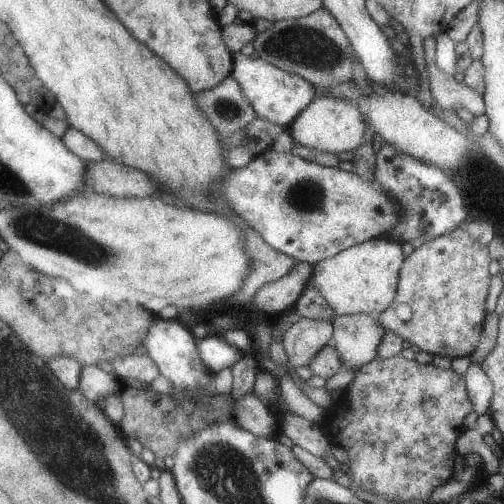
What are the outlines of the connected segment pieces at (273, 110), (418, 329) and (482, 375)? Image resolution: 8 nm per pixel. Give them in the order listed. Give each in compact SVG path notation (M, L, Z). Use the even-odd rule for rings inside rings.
M233 53L233 69L231 75L240 85L244 96L254 108L255 113L263 119L288 129L293 120L316 98L314 86L302 76L289 73L262 59L252 58L242 54Z
M460 226L451 232L437 236L406 256L400 267L399 283L393 303L377 315L383 329L396 333L403 340L408 340L412 345L418 346L424 353L434 356L448 356L448 358L470 357L482 340L483 324L486 318L486 296L490 288L488 266L491 258L487 246L483 246L474 239L468 231ZM398 306L410 306L410 316L400 318L396 313Z
M472 362L464 376L469 399L473 404L473 411L478 415L488 415L491 410L493 397L492 381L483 368Z

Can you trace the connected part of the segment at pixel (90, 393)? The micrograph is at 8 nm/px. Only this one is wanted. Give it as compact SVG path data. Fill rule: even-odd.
M84 365L81 390L89 401L96 403L98 398L120 394L125 388L123 382L116 374L108 373L96 365Z

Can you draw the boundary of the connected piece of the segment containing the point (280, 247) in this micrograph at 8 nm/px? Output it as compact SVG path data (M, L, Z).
M272 148L256 155L248 166L231 168L217 195L222 195L233 211L255 228L273 249L291 256L298 263L309 262L311 265L364 241L387 236L403 216L401 206L376 179L362 180L356 173L325 167L292 151L277 152Z

